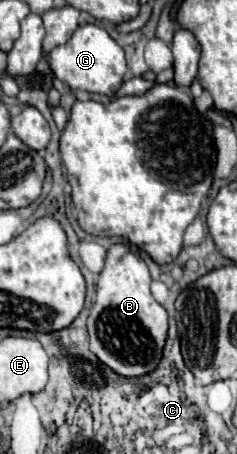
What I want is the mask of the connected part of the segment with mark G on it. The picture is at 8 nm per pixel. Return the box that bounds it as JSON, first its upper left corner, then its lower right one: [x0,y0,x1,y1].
[48,24,126,96]

